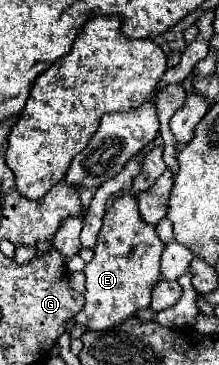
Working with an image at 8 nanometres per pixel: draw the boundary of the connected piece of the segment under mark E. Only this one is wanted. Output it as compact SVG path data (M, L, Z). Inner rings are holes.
M132 195L116 197L102 221L104 225L98 233L94 259L84 267L86 303L76 315L76 323L86 325L90 331L104 331L112 325L120 325L128 317L134 317L138 309L150 307L150 293L160 279L160 255L164 249L154 225L148 225L140 217Z

